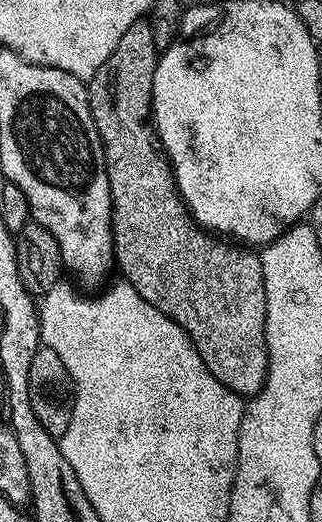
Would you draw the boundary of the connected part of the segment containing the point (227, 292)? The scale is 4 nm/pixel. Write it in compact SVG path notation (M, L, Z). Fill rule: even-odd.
M142 18L134 22L130 29L119 39L119 44L111 52L111 56L103 62L98 72L87 80L89 90L89 105L91 106L91 118L95 122L95 130L99 130L101 139L101 151L105 157L105 169L107 170L107 182L111 190L111 202L113 203L113 255L116 257L115 264L123 275L124 283L132 288L145 299L148 304L158 308L167 318L176 322L182 330L191 338L191 342L199 350L203 362L209 370L231 391L242 398L252 398L260 392L265 385L265 376L269 373L269 351L265 341L265 319L267 318L267 298L265 297L265 283L263 282L263 266L260 255L251 253L241 246L234 246L216 235L210 234L202 228L192 216L189 209L181 201L181 195L177 192L177 184L173 181L173 170L158 141L155 125L153 123L153 79L155 78L155 66L159 50L155 46L155 38L151 38L151 26L148 19ZM153 272L154 280L150 284L143 281Z

